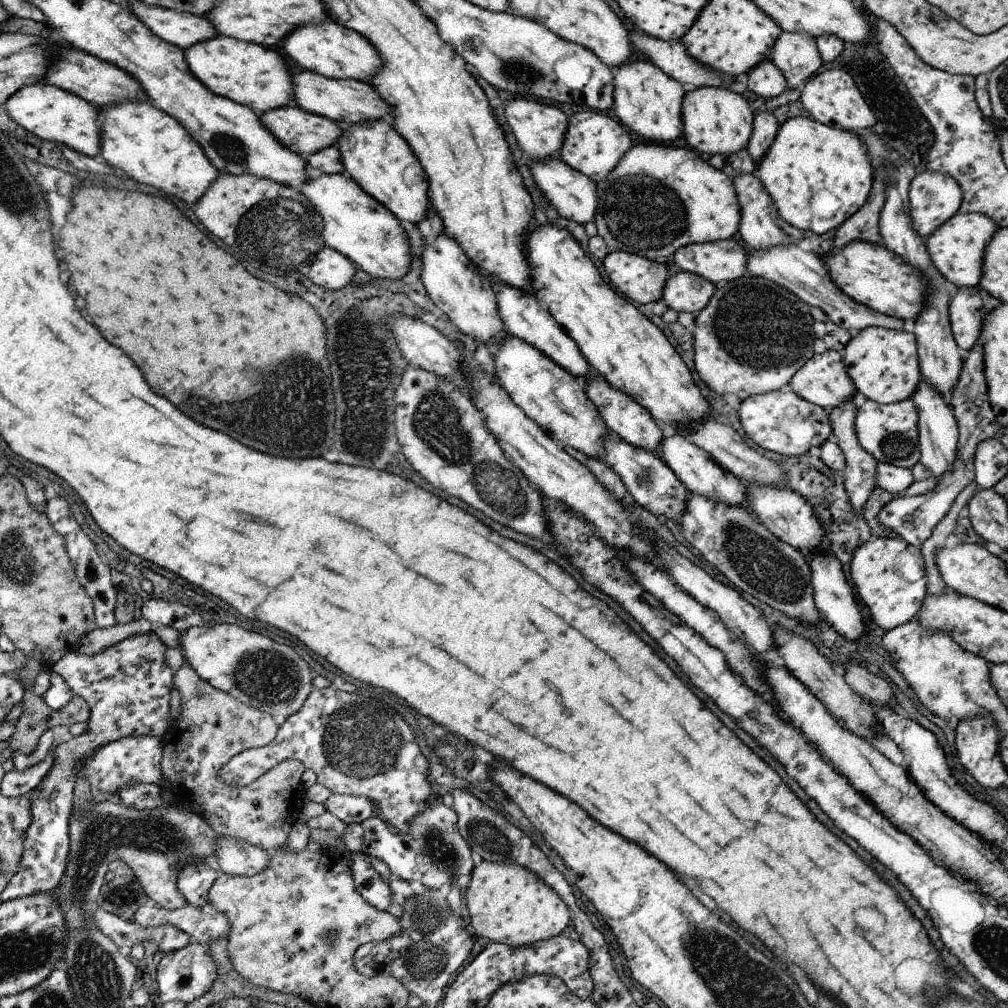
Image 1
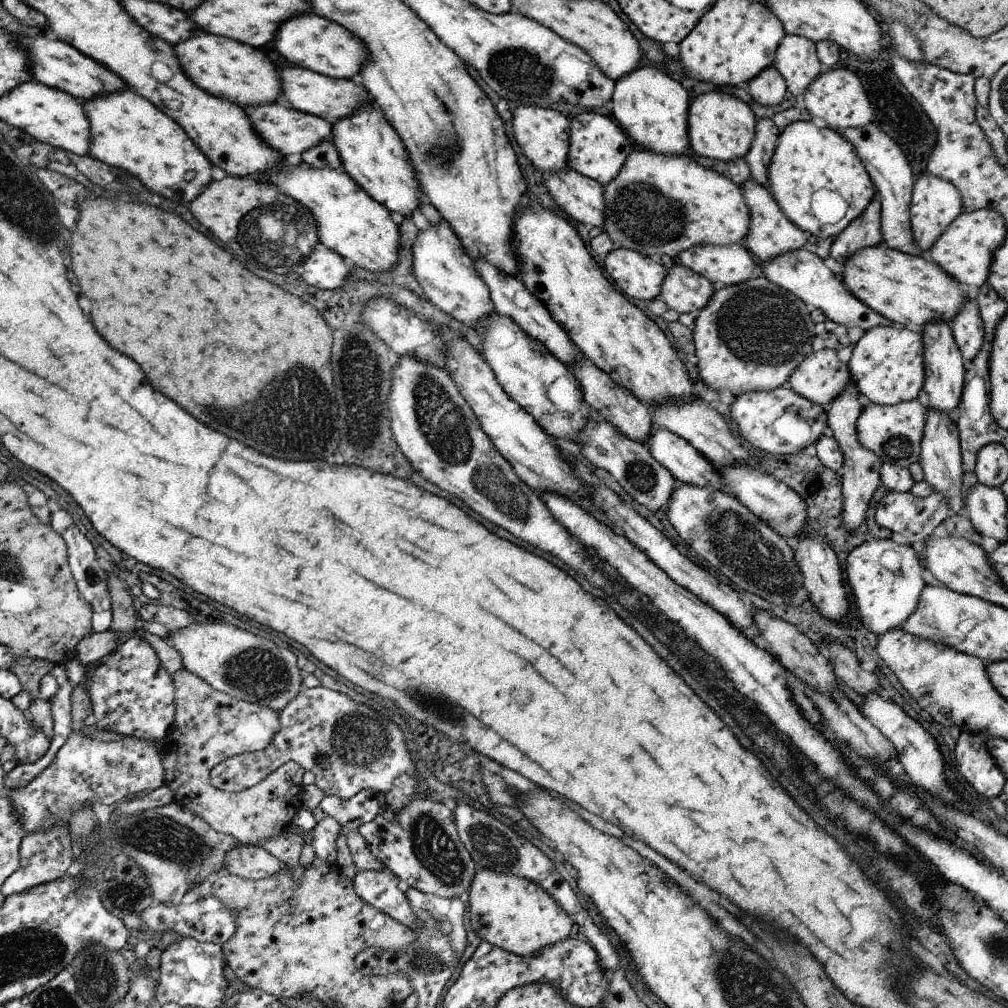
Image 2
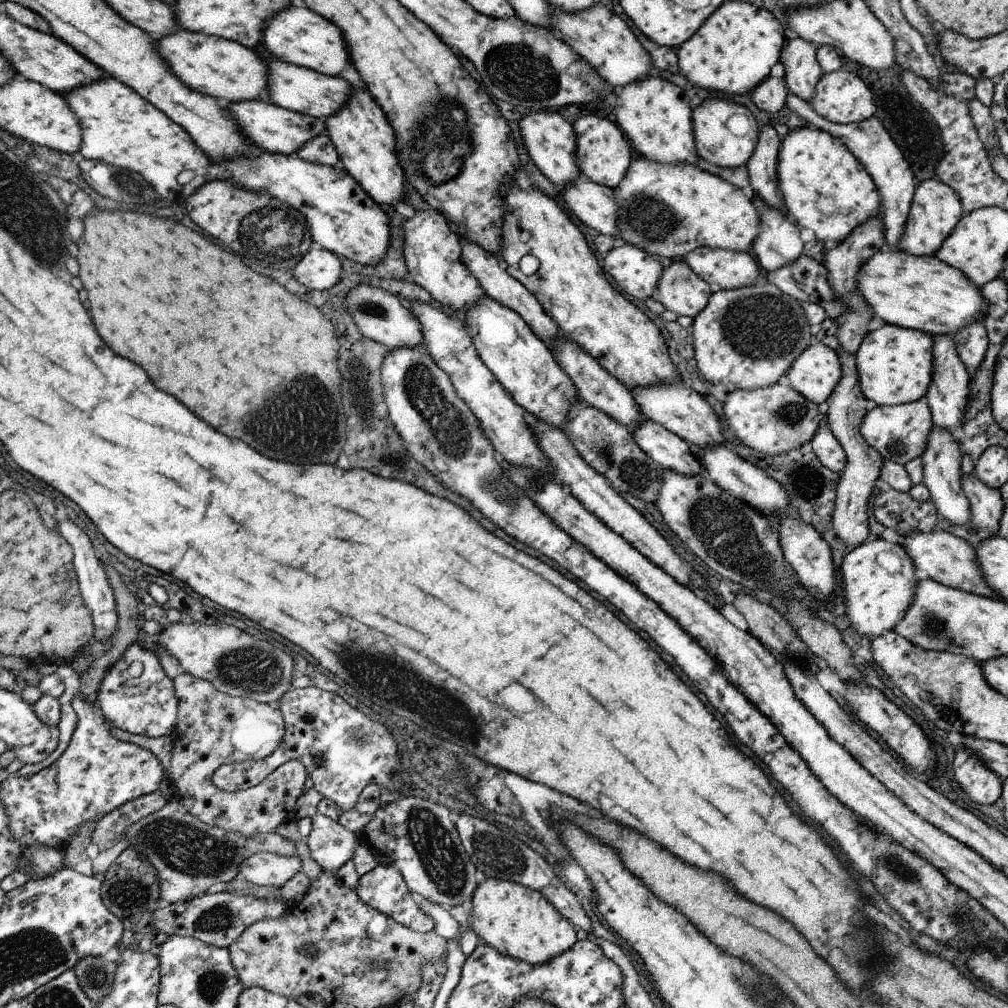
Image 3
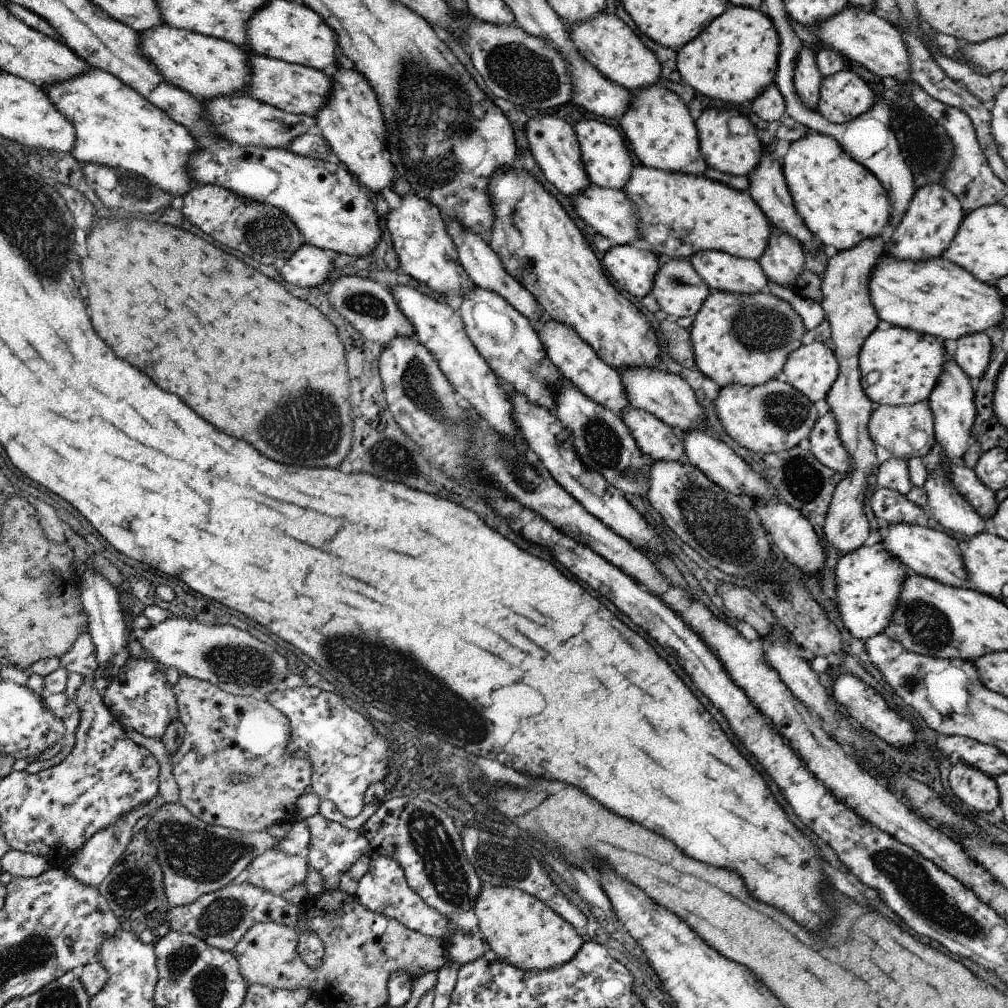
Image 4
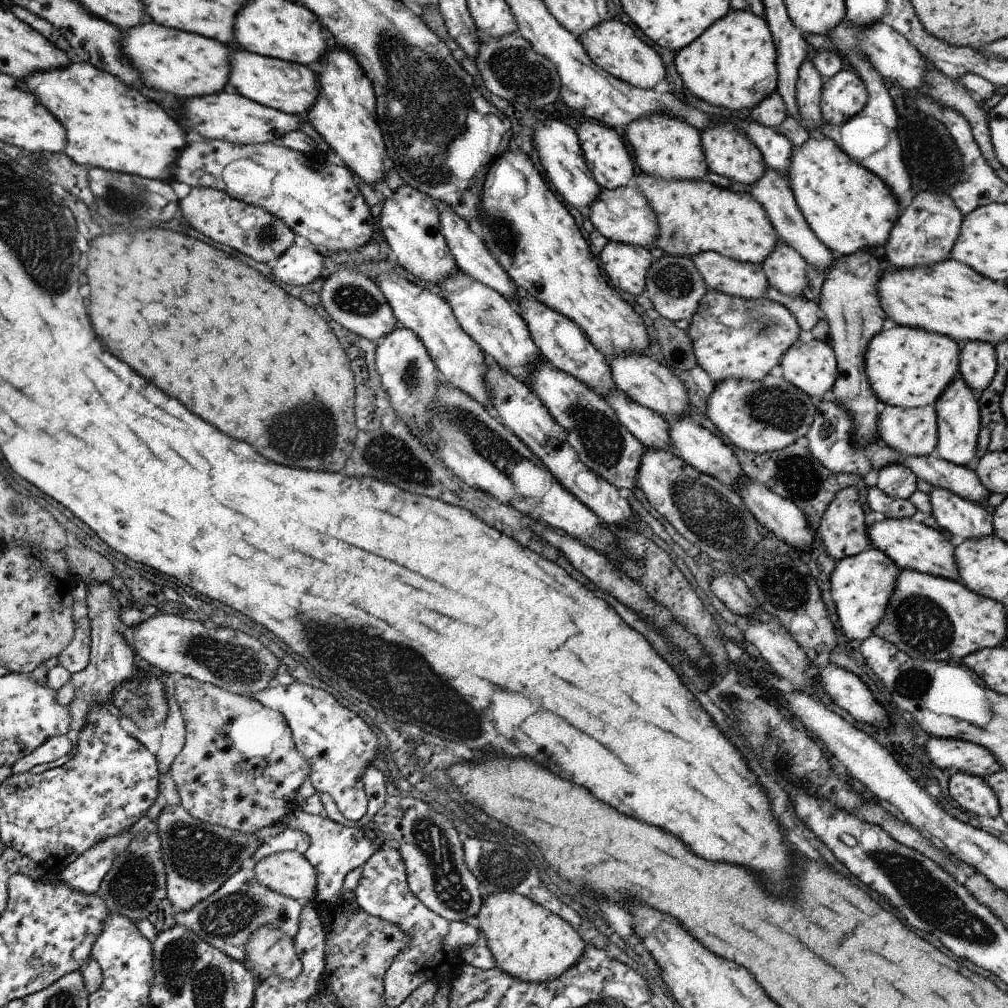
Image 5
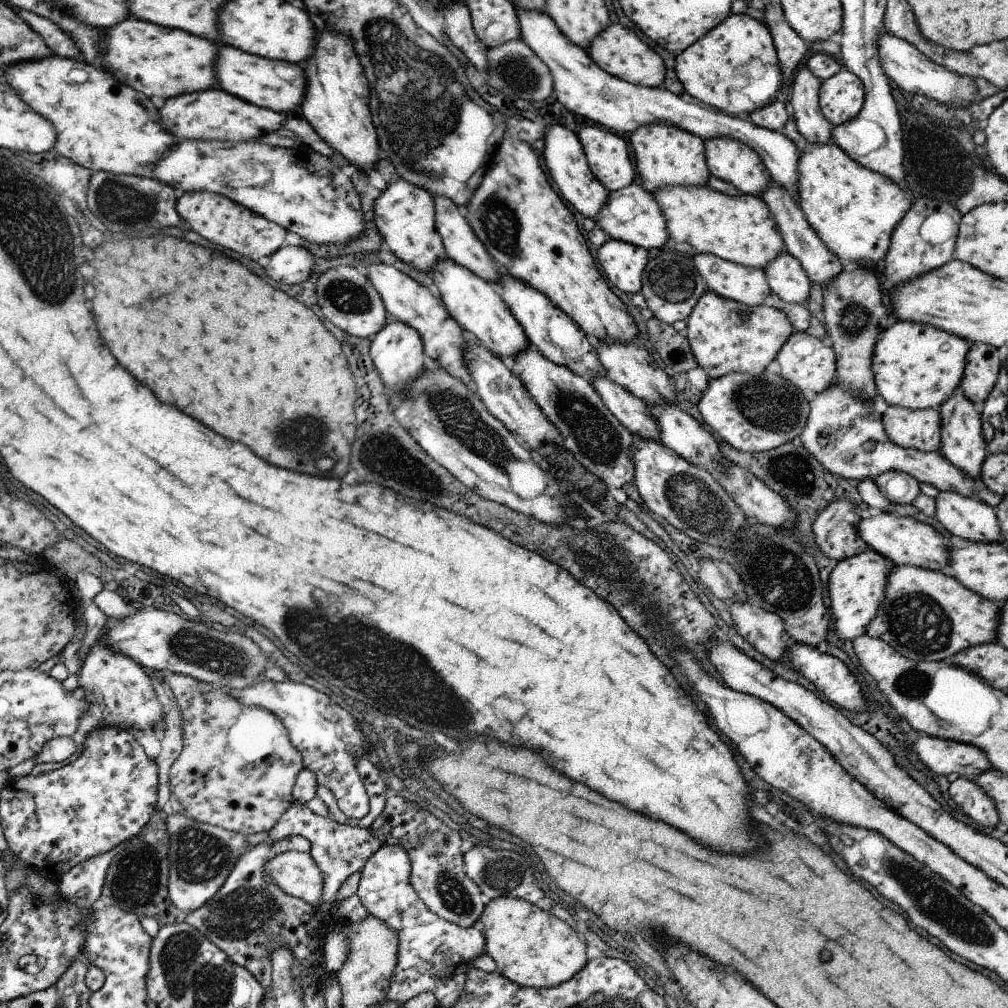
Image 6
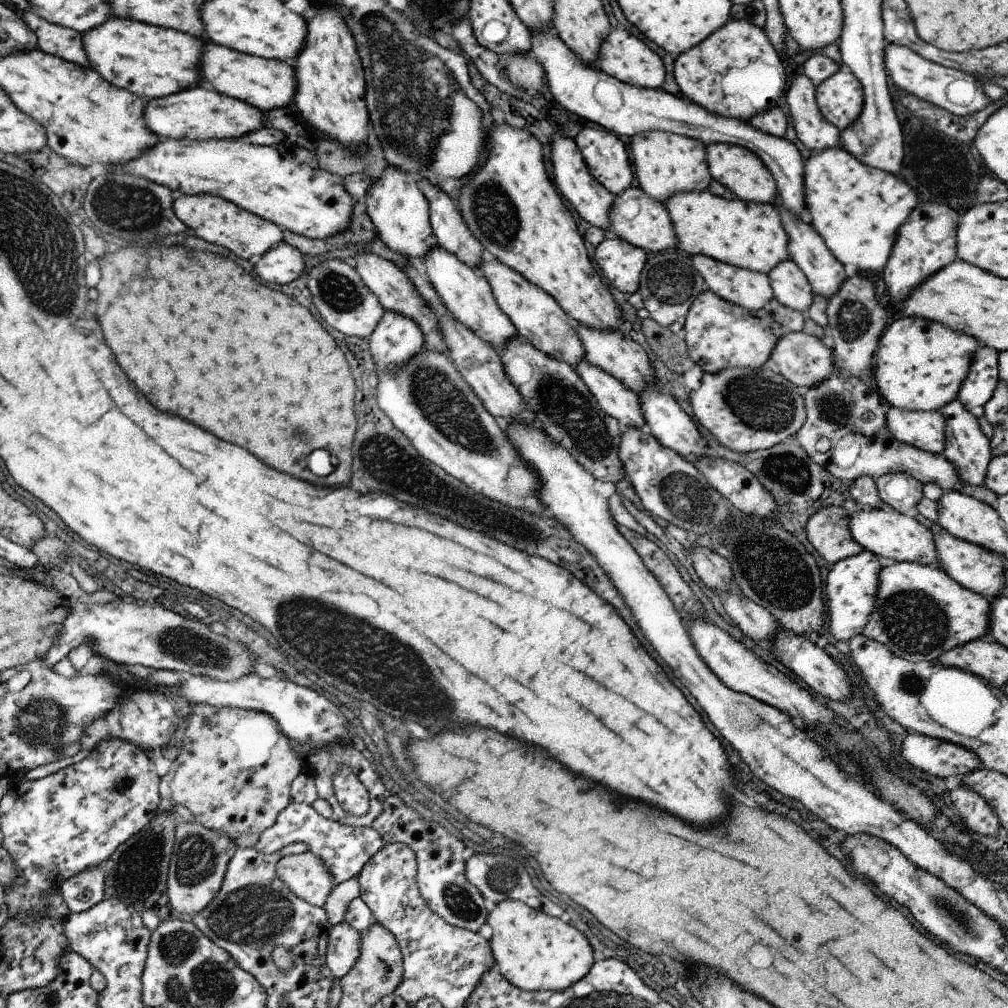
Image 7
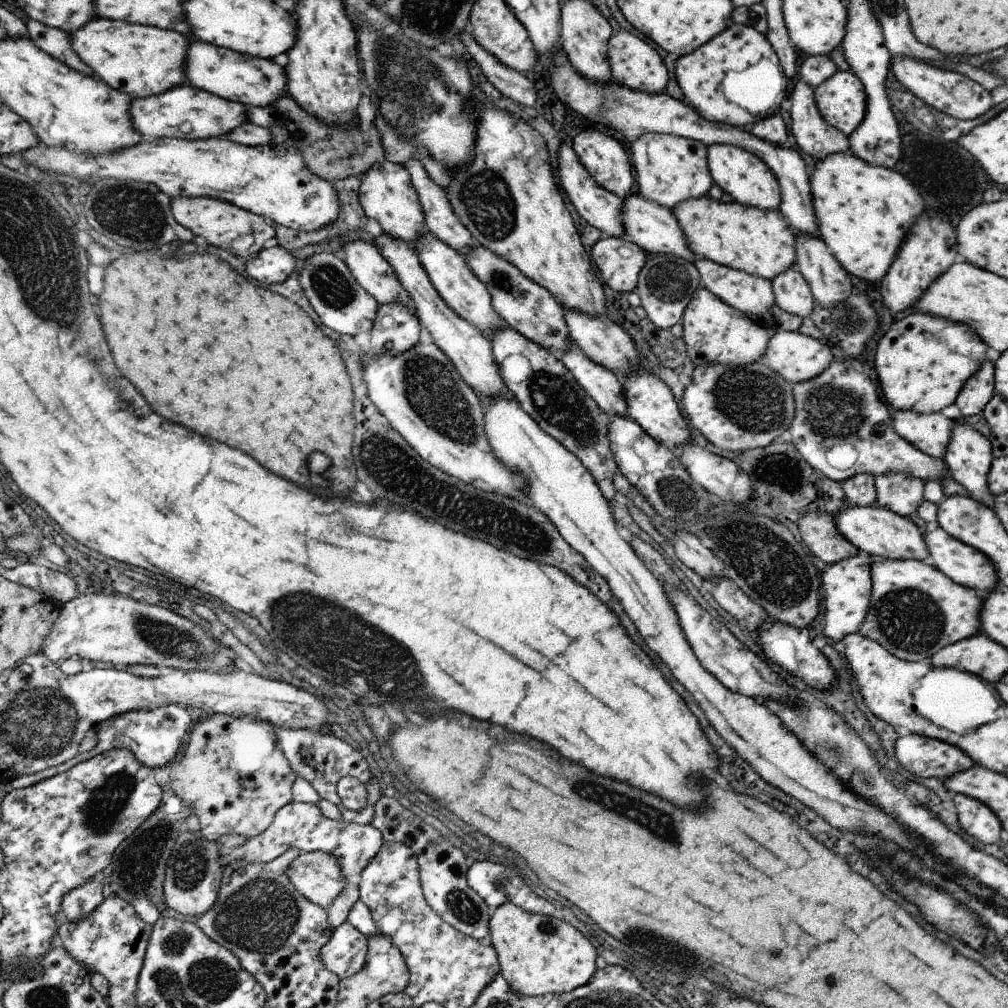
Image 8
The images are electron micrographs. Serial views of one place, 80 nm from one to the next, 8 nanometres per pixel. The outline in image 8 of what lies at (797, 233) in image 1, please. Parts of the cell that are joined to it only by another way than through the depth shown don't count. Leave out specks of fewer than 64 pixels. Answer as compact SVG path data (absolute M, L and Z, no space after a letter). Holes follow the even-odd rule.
M794 267L784 270L771 281L775 304L784 312L801 319L809 317L815 308L815 300L804 276Z

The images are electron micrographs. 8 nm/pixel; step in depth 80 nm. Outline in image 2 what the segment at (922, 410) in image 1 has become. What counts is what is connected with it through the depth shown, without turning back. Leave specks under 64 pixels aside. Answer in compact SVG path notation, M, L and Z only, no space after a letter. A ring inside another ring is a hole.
M929 408L928 414L926 414L924 438L922 438L921 442L919 464L924 472L924 481L932 486L934 492L938 492L938 494L942 494L942 498L946 498L948 508L952 510L953 515L958 514L965 503L965 499L962 496L964 461L955 418L950 418L948 414L942 414L938 410Z

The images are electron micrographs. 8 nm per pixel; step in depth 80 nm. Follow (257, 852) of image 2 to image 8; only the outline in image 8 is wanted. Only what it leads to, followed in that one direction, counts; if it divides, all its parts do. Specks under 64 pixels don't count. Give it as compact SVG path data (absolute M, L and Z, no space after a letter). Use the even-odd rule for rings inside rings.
M308 851L293 861L288 872L292 884L313 904L328 908L346 886L342 864L332 854Z

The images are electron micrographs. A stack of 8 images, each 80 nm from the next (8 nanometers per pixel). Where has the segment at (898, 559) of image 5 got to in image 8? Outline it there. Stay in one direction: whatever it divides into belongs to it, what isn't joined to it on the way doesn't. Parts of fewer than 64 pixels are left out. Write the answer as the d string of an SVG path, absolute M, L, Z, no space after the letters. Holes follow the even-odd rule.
M851 505L834 513L834 524L838 534L842 534L858 551L867 552L871 558L915 559L928 561L928 550L924 542L924 532L908 518L878 507Z

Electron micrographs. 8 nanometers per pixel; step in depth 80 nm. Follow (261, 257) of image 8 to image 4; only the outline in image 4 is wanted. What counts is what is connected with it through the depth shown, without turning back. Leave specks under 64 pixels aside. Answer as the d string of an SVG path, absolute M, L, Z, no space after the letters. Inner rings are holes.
M308 244L298 249L280 270L286 282L292 282L296 286L306 286L306 288L320 286L328 280L330 272L332 272L332 256Z

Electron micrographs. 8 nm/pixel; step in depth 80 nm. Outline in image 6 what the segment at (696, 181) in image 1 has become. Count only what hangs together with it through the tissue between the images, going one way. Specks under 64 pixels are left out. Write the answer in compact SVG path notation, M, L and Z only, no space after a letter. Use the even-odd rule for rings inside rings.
M666 186L656 190L654 200L662 208L668 228L665 248L694 257L701 253L714 254L723 260L742 266L766 270L774 258L786 252L784 238L770 208L760 197L728 196L706 186Z

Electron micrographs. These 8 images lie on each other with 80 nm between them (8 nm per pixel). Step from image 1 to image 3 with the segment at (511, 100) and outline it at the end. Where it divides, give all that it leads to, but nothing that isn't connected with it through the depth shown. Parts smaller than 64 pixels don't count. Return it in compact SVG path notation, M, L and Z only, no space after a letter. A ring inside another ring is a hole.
M523 110L523 117L518 122L524 146L528 156L538 166L540 172L548 180L564 190L566 182L580 178L580 168L576 164L576 134L572 124L569 124L556 110L540 110L540 112L527 112Z

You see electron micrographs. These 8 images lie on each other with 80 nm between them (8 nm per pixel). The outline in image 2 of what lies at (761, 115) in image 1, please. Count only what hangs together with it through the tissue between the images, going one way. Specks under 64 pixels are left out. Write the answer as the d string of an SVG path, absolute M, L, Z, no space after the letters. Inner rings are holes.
M770 118L758 120L754 142L750 146L750 152L745 156L746 164L750 168L751 179L760 186L764 186L766 190L770 190L768 166L772 162L779 136L780 132L776 124Z

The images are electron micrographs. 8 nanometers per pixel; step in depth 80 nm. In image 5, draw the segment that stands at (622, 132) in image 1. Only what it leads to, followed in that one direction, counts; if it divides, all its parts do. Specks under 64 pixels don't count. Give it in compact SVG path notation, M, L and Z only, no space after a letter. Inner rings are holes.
M584 122L576 132L587 166L596 183L602 189L627 187L628 182L634 176L634 164L632 164L632 158L626 150L622 133L614 128L608 128L602 123L598 124L598 122Z

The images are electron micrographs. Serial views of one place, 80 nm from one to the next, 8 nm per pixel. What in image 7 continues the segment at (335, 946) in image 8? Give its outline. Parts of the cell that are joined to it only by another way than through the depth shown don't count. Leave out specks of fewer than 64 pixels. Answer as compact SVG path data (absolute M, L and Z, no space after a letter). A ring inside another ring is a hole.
M348 922L330 930L326 966L335 978L344 978L358 964L362 954L362 936Z

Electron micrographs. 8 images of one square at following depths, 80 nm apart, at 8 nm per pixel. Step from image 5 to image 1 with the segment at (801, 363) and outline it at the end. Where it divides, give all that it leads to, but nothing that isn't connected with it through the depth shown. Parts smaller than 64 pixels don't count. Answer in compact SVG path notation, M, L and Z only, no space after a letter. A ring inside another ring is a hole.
M827 350L815 354L794 376L790 379L792 390L804 400L822 408L833 408L851 402L857 390L847 373L843 357L838 351Z

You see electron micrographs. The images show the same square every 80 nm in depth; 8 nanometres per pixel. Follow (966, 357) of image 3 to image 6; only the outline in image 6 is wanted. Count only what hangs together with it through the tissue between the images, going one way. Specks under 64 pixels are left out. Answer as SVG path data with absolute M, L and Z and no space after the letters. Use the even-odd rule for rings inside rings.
M972 344L959 388L972 403L984 402L994 389L1003 362L1003 352L988 344Z

